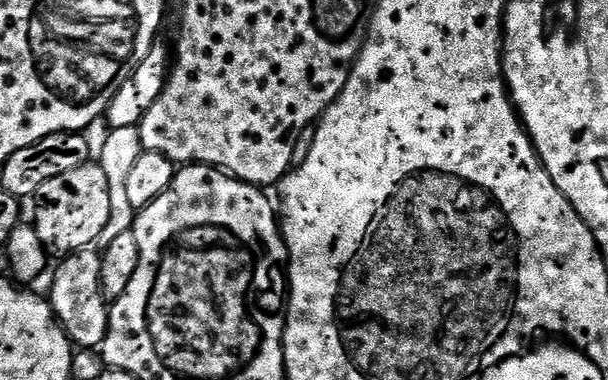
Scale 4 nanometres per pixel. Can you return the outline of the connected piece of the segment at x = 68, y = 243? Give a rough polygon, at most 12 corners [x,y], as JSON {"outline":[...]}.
{"outline":[[96,162],[37,190],[36,233],[52,254],[95,245],[110,222]]}

